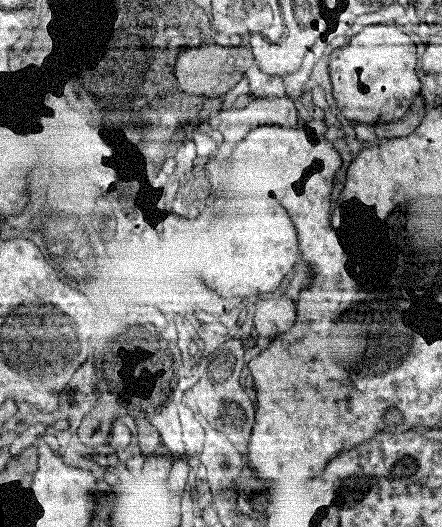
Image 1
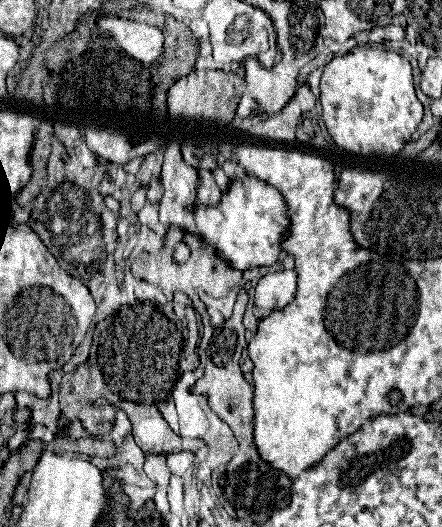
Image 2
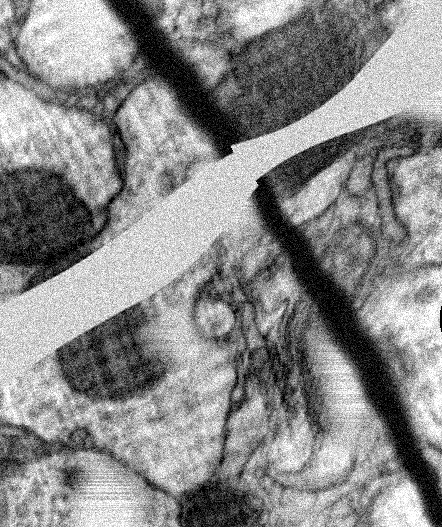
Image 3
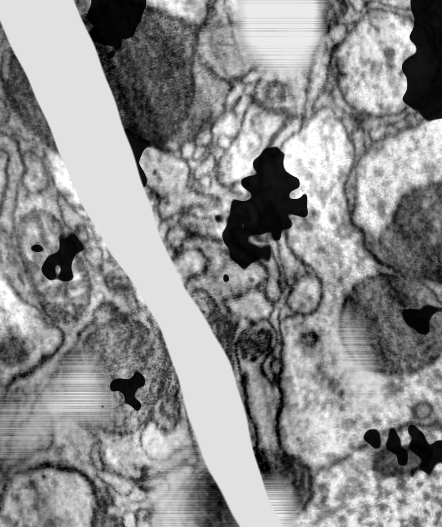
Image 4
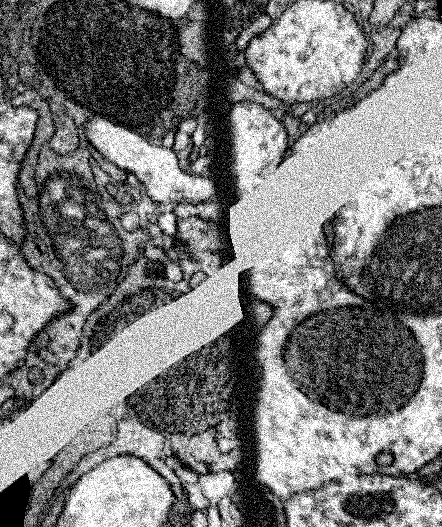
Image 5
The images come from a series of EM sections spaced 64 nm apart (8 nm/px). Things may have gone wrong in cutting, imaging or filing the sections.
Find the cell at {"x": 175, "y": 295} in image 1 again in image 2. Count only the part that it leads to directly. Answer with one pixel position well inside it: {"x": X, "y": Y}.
{"x": 206, "y": 269}

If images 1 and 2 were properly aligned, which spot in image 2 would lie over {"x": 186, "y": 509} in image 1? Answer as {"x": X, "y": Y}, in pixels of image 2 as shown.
{"x": 187, "y": 500}

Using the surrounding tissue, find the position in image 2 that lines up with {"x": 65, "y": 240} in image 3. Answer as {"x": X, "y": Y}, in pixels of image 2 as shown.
{"x": 389, "y": 235}

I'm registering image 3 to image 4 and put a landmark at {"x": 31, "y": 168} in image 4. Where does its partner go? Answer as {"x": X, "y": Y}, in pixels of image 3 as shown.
{"x": 362, "y": 174}

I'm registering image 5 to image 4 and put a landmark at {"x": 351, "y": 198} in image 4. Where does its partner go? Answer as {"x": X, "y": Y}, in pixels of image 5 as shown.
{"x": 331, "y": 230}

